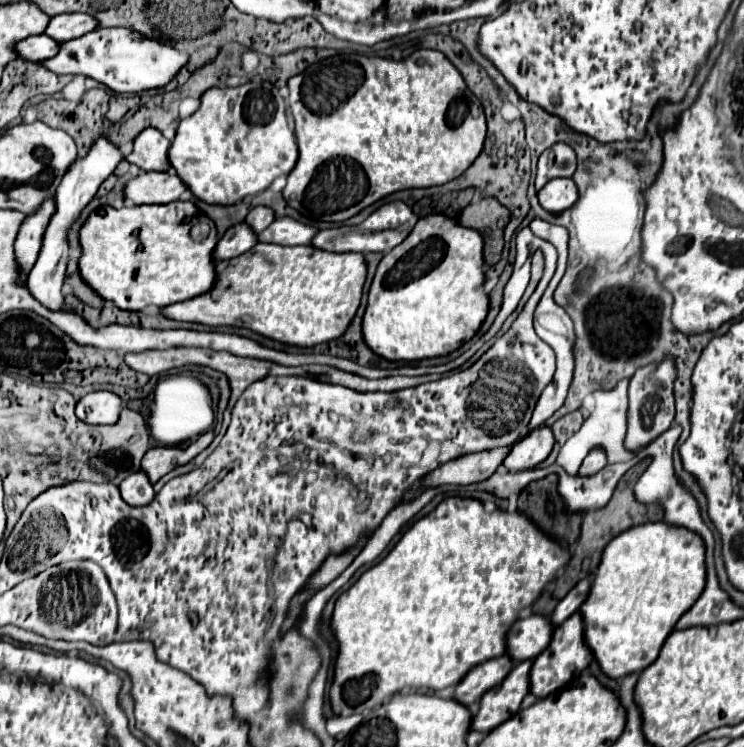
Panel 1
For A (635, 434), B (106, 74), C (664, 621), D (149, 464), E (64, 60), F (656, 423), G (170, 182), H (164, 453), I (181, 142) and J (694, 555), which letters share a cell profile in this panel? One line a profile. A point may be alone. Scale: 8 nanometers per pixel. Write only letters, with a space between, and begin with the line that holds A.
A F
B E
C J
D H
G
I

